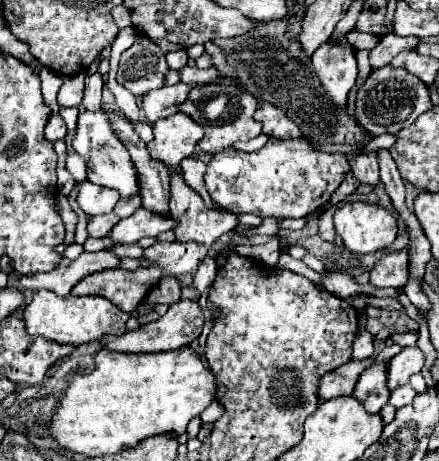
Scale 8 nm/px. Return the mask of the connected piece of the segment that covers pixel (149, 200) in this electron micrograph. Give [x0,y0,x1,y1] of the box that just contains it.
[108,111,170,215]

